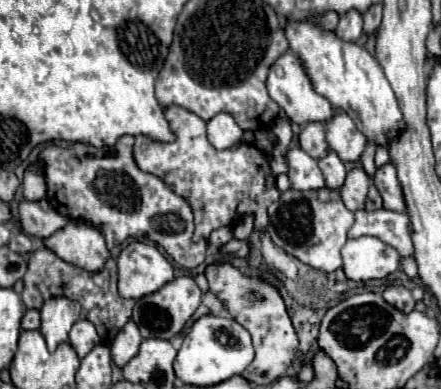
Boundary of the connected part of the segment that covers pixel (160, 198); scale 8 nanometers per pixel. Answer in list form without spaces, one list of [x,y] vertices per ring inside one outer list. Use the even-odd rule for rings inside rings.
[[[123,136],[117,140],[117,144],[111,148],[117,152],[115,158],[105,158],[105,150],[95,150],[87,144],[75,144],[73,148],[59,148],[55,144],[47,146],[41,152],[41,158],[45,162],[43,168],[43,176],[47,180],[47,200],[49,204],[63,216],[71,218],[71,220],[85,220],[93,226],[97,226],[101,230],[101,234],[107,240],[107,246],[119,246],[123,244],[127,238],[143,238],[143,240],[151,240],[157,246],[165,248],[165,252],[183,268],[195,268],[197,264],[201,264],[205,260],[205,240],[203,242],[193,242],[193,212],[187,204],[185,198],[177,196],[175,192],[171,192],[167,188],[167,184],[147,172],[141,172],[133,160],[131,154],[133,148],[133,140],[131,136]]]

